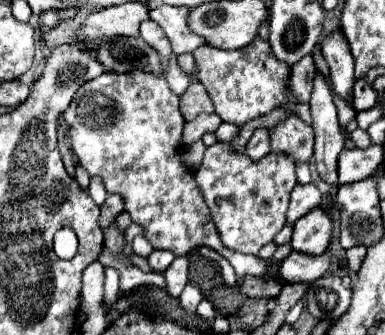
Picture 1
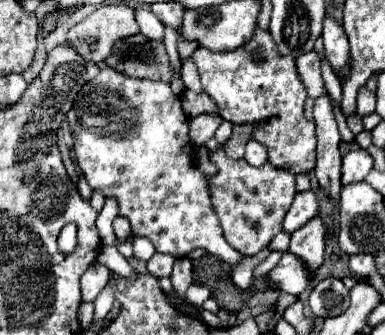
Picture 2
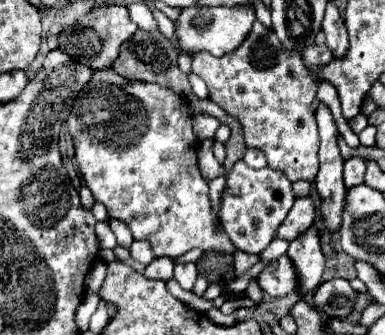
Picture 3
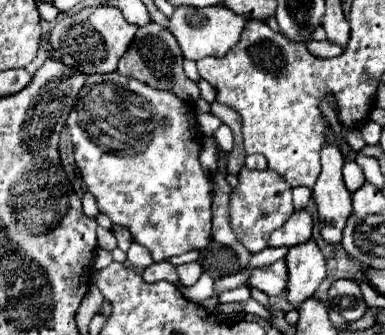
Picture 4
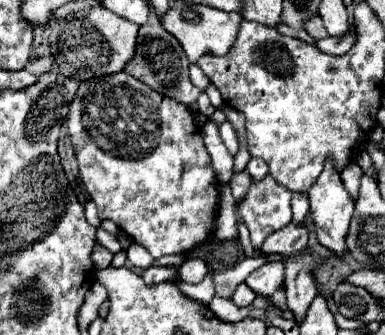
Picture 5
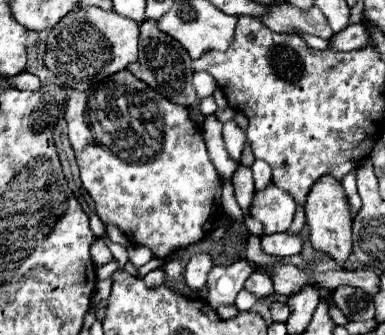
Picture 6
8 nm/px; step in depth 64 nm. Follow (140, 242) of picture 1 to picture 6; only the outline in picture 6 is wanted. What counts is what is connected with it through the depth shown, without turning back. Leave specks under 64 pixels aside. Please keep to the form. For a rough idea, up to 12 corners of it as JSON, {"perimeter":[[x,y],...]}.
{"perimeter":[[140,244],[128,246],[128,260],[136,268],[150,262],[152,252]]}

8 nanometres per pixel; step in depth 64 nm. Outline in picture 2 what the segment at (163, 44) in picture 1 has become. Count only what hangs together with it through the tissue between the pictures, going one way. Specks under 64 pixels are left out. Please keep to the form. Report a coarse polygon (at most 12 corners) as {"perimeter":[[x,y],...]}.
{"perimeter":[[136,10],[140,32],[164,42],[164,24],[148,10]]}

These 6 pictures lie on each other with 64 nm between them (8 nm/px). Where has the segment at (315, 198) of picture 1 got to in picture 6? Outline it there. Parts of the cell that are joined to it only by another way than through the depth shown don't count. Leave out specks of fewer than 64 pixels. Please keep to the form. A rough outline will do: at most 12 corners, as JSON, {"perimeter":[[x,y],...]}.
{"perimeter":[[278,232],[262,238],[272,256],[302,252],[302,236]]}

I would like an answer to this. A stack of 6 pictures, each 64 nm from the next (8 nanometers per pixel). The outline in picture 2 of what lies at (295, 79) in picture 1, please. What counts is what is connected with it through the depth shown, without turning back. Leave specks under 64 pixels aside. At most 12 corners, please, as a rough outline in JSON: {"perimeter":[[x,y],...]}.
{"perimeter":[[314,50],[296,58],[296,70],[308,98],[328,92]]}

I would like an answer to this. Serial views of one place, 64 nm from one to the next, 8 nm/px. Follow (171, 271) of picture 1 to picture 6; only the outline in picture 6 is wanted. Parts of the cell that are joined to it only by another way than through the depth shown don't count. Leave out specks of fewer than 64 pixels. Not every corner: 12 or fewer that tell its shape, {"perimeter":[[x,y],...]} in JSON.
{"perimeter":[[196,254],[184,270],[192,290],[206,284],[212,256]]}

